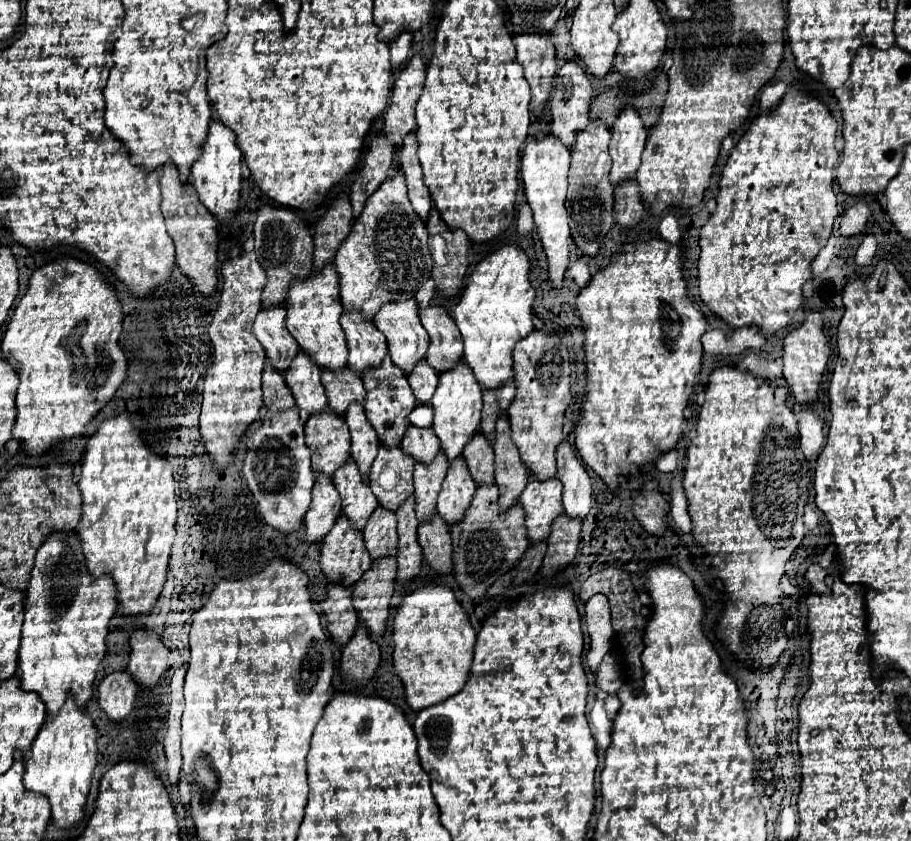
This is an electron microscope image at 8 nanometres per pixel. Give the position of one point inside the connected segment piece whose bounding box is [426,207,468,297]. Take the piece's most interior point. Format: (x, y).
(449, 278)

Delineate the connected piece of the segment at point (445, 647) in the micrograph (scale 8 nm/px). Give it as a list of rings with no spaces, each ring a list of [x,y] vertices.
[[[426,583],[404,595],[394,613],[394,669],[404,681],[408,705],[414,711],[430,707],[458,693],[472,665],[476,631],[450,587]]]

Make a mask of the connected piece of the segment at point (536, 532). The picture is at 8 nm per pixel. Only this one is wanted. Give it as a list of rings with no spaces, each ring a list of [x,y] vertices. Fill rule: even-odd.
[[[530,473],[520,503],[526,511],[526,527],[532,543],[550,535],[552,521],[562,513],[562,483],[558,477],[536,481]]]

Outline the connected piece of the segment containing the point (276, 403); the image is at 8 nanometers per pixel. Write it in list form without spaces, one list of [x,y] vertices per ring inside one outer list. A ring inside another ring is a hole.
[[[266,363],[266,367],[264,367],[262,389],[264,389],[266,407],[270,407],[274,411],[282,411],[282,409],[292,407],[292,403],[294,403],[292,391],[284,383],[282,373],[276,371],[276,367],[272,367],[272,363]]]

